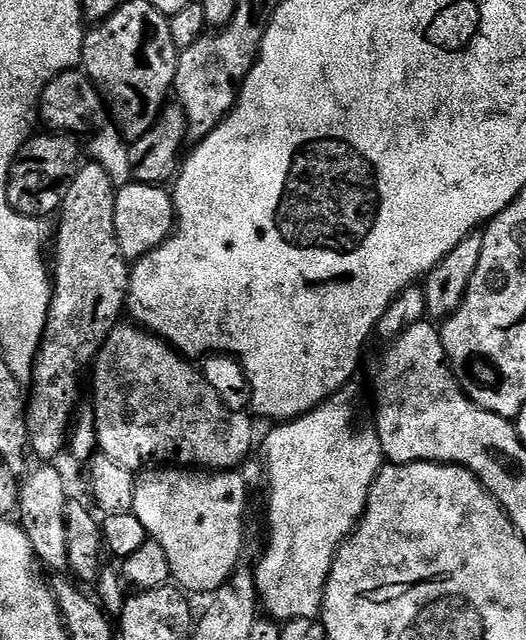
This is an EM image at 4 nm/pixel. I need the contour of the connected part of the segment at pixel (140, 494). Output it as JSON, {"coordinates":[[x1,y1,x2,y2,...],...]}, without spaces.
{"coordinates":[[153,467,136,478,132,513,139,523,143,523,146,534,166,552,172,580,182,590,211,595,226,584,242,564,241,552,245,549,245,481,239,474,237,471,198,471,188,467]]}

